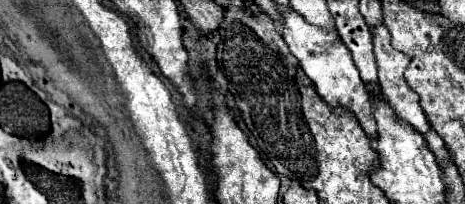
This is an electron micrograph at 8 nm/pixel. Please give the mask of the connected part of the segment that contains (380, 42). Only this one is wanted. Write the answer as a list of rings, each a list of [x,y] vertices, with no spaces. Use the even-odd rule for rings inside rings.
[[[376,25],[376,33],[374,33],[374,55],[376,55],[376,63],[378,63],[378,81],[380,81],[380,89],[382,95],[388,99],[388,103],[392,105],[392,109],[396,111],[396,115],[412,125],[418,133],[426,135],[430,131],[428,119],[424,117],[424,111],[420,109],[420,97],[416,97],[416,91],[412,91],[404,79],[404,69],[408,67],[408,57],[404,57],[404,53],[396,51],[390,45],[390,33],[384,25]]]

